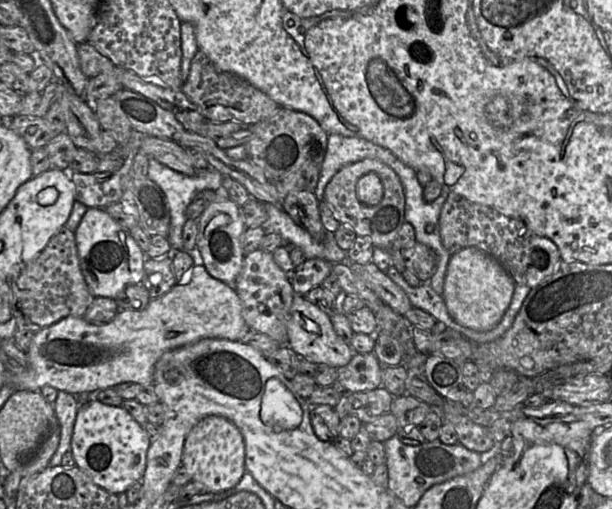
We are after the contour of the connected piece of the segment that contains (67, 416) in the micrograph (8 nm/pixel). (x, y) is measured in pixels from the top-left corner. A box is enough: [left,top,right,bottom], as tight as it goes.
[49,390,80,466]

